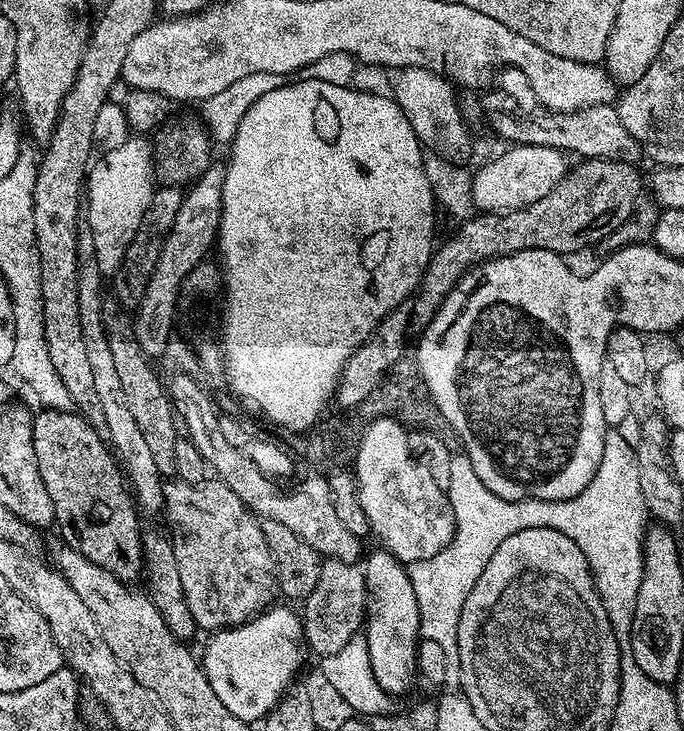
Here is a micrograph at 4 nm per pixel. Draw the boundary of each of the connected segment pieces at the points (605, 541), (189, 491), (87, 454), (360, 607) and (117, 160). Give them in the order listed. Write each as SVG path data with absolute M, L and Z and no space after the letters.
M609 430L604 435L602 462L598 462L598 470L586 490L569 500L507 500L498 498L474 474L470 466L470 458L462 452L455 453L450 462L450 482L446 489L448 504L452 508L452 516L456 520L456 530L451 542L432 558L420 559L410 564L408 577L418 601L420 635L423 639L432 641L445 651L445 689L457 691L461 684L461 662L458 651L458 623L462 614L462 606L466 598L478 582L486 562L494 558L494 550L510 538L510 534L518 534L518 530L534 530L549 528L558 530L558 534L566 534L582 550L588 568L592 572L592 581L596 587L598 598L602 602L602 610L610 618L610 626L617 638L628 638L632 635L634 622L634 606L638 606L638 590L644 577L644 533L646 531L646 509L642 498L642 482L638 474L638 458L631 439L620 433L620 430Z
M172 478L164 484L164 507L162 511L163 518L168 519L168 524L172 527L170 531L170 539L172 541L172 550L179 565L179 575L182 577L184 588L187 589L188 600L190 606L190 614L196 620L199 629L212 628L208 630L219 630L222 628L236 628L240 624L247 624L250 620L255 620L260 613L266 608L273 607L274 601L278 596L278 585L276 583L276 563L270 552L270 546L266 542L266 534L264 533L264 525L258 519L255 512L250 511L242 502L242 498L238 498L238 494L234 494L234 490L230 490L230 486L226 486L218 478L205 478L200 484L188 484L179 478Z
M46 408L37 411L32 418L32 437L34 438L34 458L38 458L38 474L42 474L42 482L46 486L46 494L50 494L50 502L54 502L54 528L60 531L60 536L67 547L78 550L78 554L82 554L82 558L90 558L90 562L94 562L94 566L102 566L102 570L110 570L110 574L114 574L118 579L125 582L136 582L132 580L141 579L144 571L144 557L142 555L142 528L136 525L137 509L134 507L133 497L130 495L129 485L126 483L125 475L113 453L113 449L106 443L105 437L101 435L97 429L93 428L79 411L54 410Z
M325 559L320 566L318 586L302 602L304 639L307 647L317 652L320 658L338 654L350 638L361 631L366 619L364 611L364 569L359 563L347 564L341 560Z
M129 138L122 146L104 152L86 177L86 224L92 234L97 264L104 274L114 274L146 214L154 191L154 148L144 138Z

